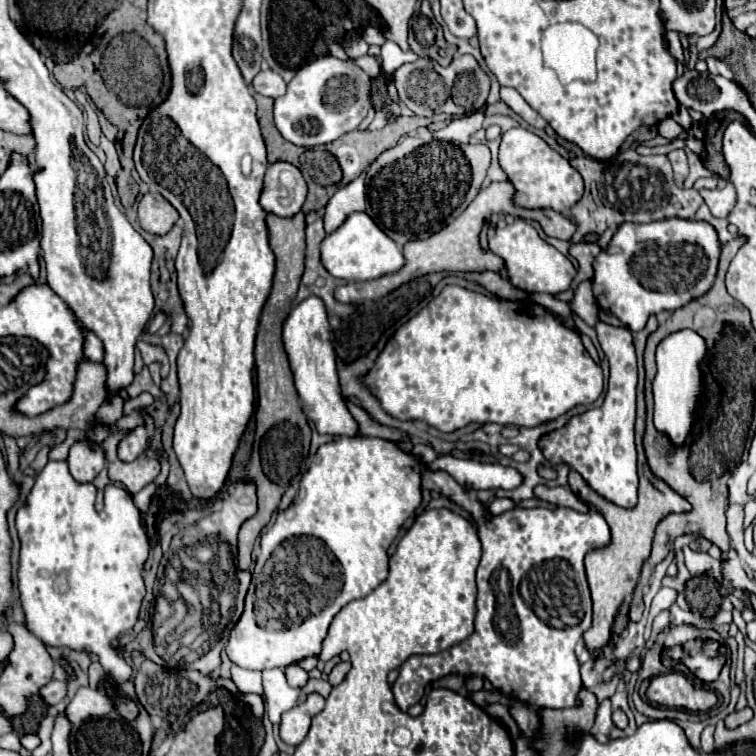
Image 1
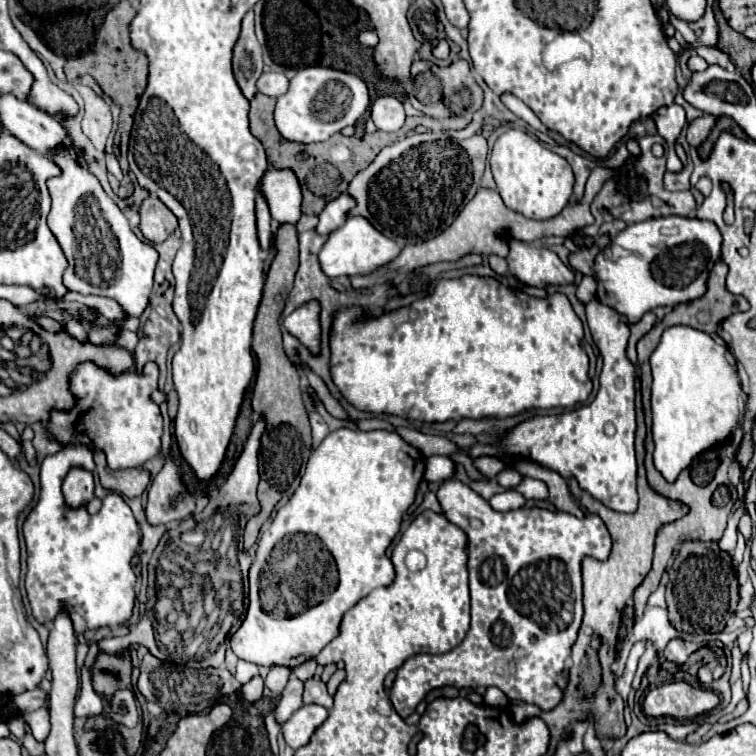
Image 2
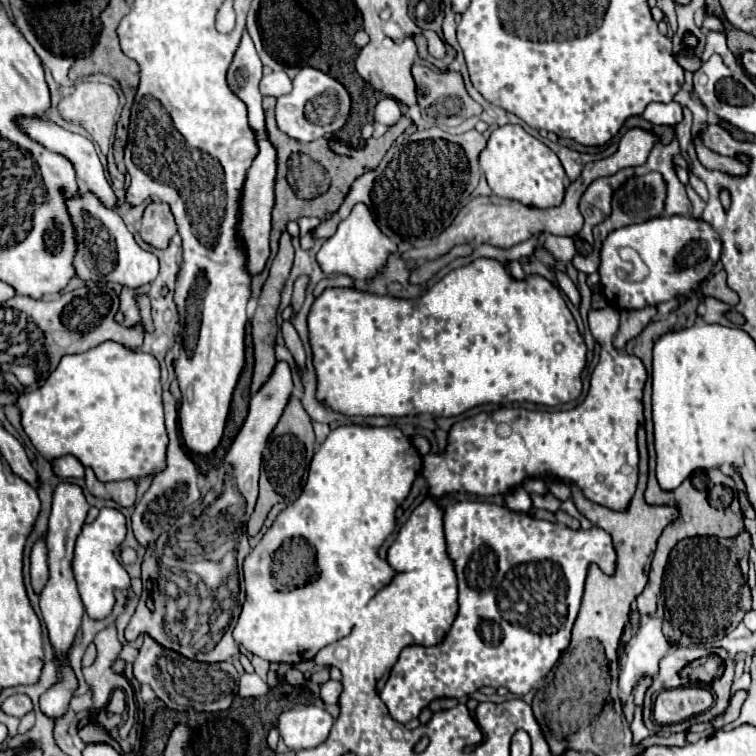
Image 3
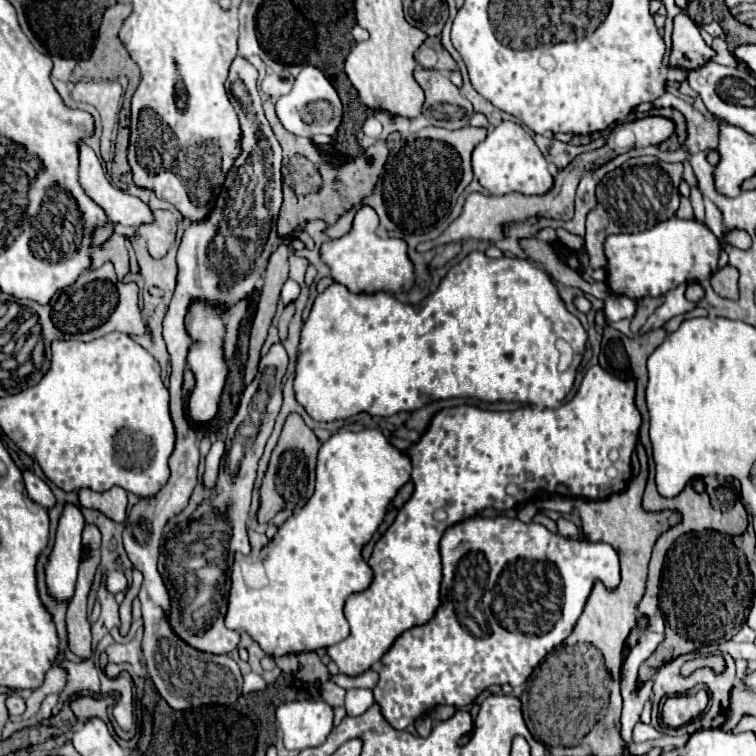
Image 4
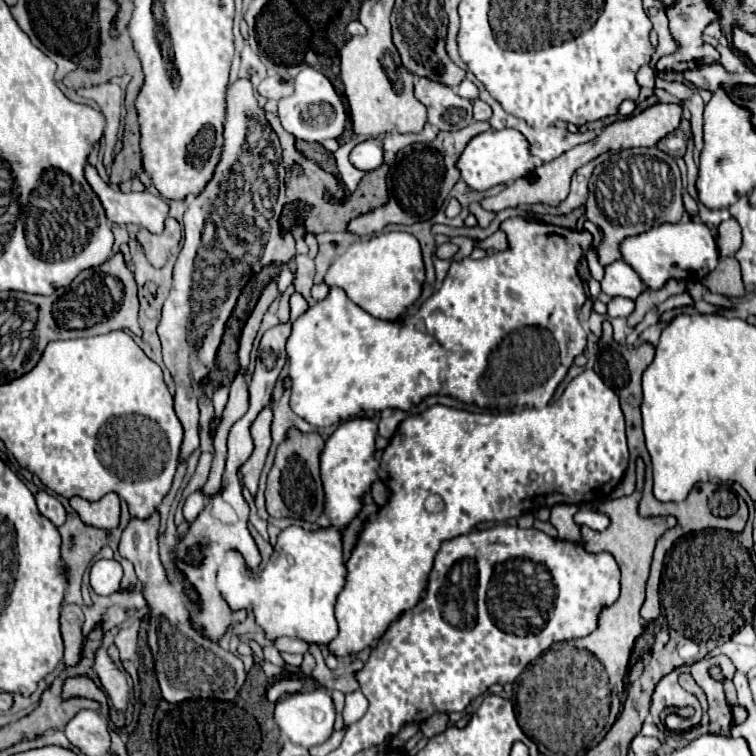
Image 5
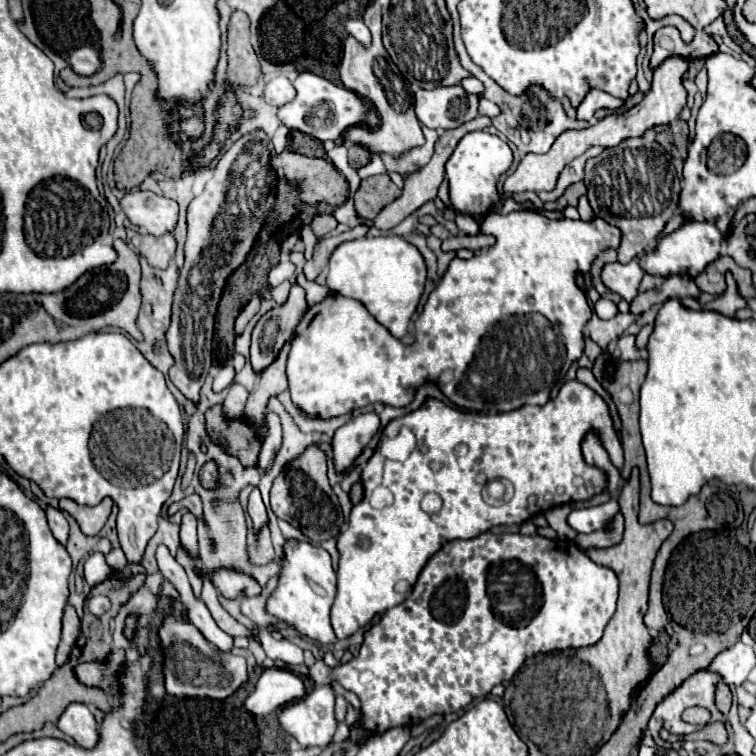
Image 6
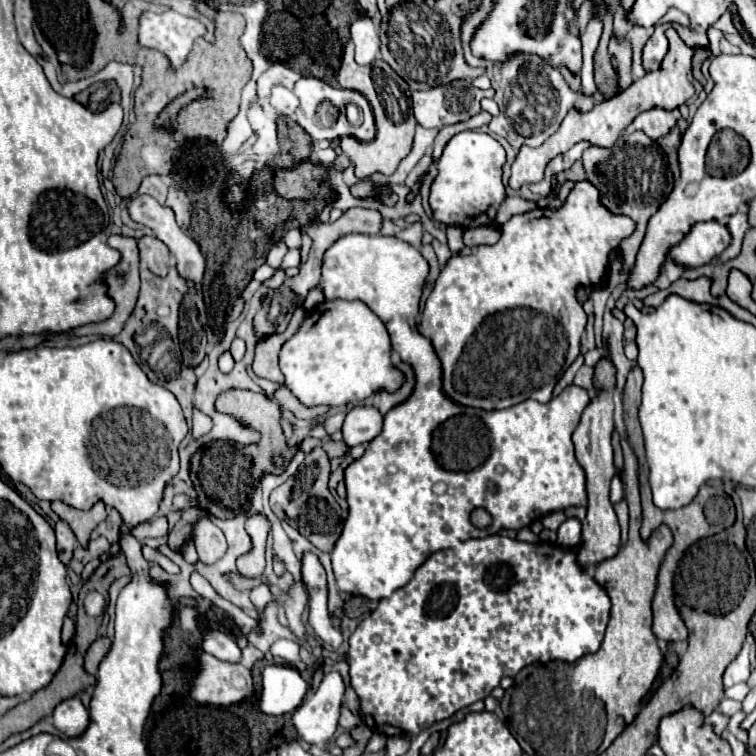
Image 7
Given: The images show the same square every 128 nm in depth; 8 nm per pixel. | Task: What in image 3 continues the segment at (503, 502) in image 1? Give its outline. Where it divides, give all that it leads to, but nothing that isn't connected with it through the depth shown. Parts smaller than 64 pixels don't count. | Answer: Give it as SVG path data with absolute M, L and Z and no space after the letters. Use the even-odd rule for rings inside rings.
M516 488L516 490L508 492L504 498L506 498L506 506L514 512L528 512L532 508L530 494L524 488Z

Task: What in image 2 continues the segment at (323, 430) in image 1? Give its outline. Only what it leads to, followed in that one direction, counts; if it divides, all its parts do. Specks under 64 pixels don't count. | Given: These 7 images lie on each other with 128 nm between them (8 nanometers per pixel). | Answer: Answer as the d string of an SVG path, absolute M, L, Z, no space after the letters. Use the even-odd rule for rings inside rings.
M308 302L306 306L298 308L290 316L284 318L284 328L292 332L304 346L318 352L318 338L320 338L320 324L318 324L318 302Z

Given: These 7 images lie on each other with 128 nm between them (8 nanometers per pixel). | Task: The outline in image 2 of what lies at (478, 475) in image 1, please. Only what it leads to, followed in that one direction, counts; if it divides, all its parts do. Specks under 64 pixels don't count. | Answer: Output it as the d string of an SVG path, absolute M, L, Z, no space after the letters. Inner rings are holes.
M430 456L426 460L426 470L424 478L428 482L442 482L454 472L454 462L448 456ZM506 468L506 470L502 470L500 474L498 474L498 484L500 486L504 486L504 488L516 488L520 482L522 482L522 474L518 472L518 470L514 470L514 468Z

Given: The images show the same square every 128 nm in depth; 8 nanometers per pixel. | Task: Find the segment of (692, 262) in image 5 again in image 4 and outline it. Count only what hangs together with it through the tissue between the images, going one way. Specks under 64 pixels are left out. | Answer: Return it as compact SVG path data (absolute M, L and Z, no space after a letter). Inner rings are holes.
M672 218L644 232L612 234L604 242L604 252L608 258L606 282L610 292L626 294L636 300L644 296L662 296L680 284L710 278L710 274L718 268L720 250L720 240L696 220Z

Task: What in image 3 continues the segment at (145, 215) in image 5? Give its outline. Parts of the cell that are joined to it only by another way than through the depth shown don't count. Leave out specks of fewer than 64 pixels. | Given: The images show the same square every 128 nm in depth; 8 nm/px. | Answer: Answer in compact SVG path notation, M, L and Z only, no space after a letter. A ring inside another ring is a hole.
M20 118L20 120L18 120L18 126L20 126L30 138L34 138L36 142L40 142L40 144L46 146L48 150L58 152L58 154L64 154L64 156L74 164L76 176L78 176L78 182L82 184L82 188L88 188L88 192L92 192L106 208L116 210L118 198L116 198L114 190L110 188L110 184L108 184L108 180L106 180L106 174L104 174L104 168L102 168L102 164L100 164L100 158L98 158L98 154L96 154L96 148L94 148L94 144L92 144L88 138L84 138L84 136L80 136L80 134L74 134L74 132L68 132L68 130L56 126L54 122L46 120L46 118Z

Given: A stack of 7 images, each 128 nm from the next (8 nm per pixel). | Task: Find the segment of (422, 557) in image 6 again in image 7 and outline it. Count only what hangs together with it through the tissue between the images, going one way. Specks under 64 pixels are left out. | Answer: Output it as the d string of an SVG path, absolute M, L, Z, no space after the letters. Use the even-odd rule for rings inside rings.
M348 234L348 236L342 236L340 240L336 240L324 254L324 262L322 262L322 290L324 290L324 296L326 300L336 300L336 298L342 298L342 300L362 300L386 326L388 334L390 334L390 342L392 342L392 350L396 350L402 358L402 362L406 362L412 370L414 370L414 378L416 378L416 384L414 384L414 390L412 394L398 406L394 406L386 416L384 416L384 428L382 432L368 444L366 452L354 460L350 466L344 468L344 484L346 484L346 496L348 496L348 518L344 522L344 530L332 550L332 566L334 566L334 576L338 580L338 586L344 594L362 594L362 596L368 596L370 600L382 600L386 596L390 596L394 590L402 588L404 584L410 582L410 578L414 576L416 568L430 556L434 554L436 550L444 550L444 548L450 548L452 542L458 540L468 540L468 538L484 538L484 536L494 536L498 530L522 530L526 528L528 524L532 524L534 520L542 518L544 514L548 512L558 512L558 510L566 510L570 506L584 506L586 504L586 488L584 488L584 470L580 468L576 456L574 456L574 448L572 448L572 432L576 430L578 422L580 422L580 416L582 416L582 410L586 408L586 404L590 402L590 394L574 384L570 384L560 396L552 398L550 402L546 404L540 404L536 400L524 400L512 408L506 408L506 410L480 410L476 414L482 416L484 424L488 426L490 430L490 438L492 438L492 454L488 458L482 460L482 466L476 466L476 468L456 468L456 472L448 472L444 470L442 466L438 466L430 454L430 436L434 432L434 428L444 422L446 418L450 416L456 416L462 412L462 408L448 400L446 394L442 392L442 368L440 368L440 360L432 348L432 342L428 338L424 338L418 330L416 330L416 316L418 316L418 302L420 302L420 294L422 294L422 286L424 286L424 280L428 276L428 262L424 260L424 256L414 248L410 246L408 242L402 242L398 240L396 236L382 236L382 234L376 234L376 236L368 236L368 234ZM498 466L502 466L504 470L498 472ZM476 506L482 506L490 512L492 516L492 526L488 530L478 530L470 524L470 514Z

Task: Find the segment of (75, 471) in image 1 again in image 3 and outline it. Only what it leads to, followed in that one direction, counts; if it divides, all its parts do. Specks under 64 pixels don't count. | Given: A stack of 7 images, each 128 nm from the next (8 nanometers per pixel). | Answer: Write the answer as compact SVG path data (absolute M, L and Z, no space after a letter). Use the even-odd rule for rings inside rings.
M58 484L52 498L52 514L50 514L50 526L48 526L48 584L40 592L40 610L48 628L48 636L54 644L56 654L66 654L74 642L74 634L80 628L80 618L84 614L84 604L80 600L76 580L72 576L72 556L74 556L74 544L80 534L80 528L84 526L88 502L82 494L82 488L74 484ZM64 664L62 666L62 672L60 672L60 682L56 686L52 686L48 692L42 694L40 698L40 708L46 716L60 716L64 714L66 706L68 706L68 700L72 698L72 692L76 688L76 676L72 674L70 666Z

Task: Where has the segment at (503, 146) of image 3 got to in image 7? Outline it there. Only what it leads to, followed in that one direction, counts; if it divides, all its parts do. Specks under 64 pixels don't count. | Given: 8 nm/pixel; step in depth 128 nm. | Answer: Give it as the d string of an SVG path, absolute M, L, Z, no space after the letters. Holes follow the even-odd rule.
M466 130L450 138L438 158L438 176L430 186L432 218L446 226L478 228L492 224L496 210L506 198L502 184L502 166L506 162L504 148L486 132Z

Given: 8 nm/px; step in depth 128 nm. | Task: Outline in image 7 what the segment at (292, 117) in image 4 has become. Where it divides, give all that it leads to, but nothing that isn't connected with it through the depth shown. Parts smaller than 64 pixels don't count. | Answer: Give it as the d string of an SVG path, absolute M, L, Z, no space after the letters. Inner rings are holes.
M300 78L294 86L294 94L298 96L300 100L300 106L296 110L296 122L310 134L310 138L314 142L318 140L336 140L336 138L342 138L342 136L352 136L360 142L372 142L374 140L374 116L372 116L372 108L368 104L368 100L354 92L354 90L344 90L344 88L332 88L330 84L318 80L318 78ZM354 104L360 108L362 112L362 124L360 126L350 126L348 122L348 116L346 116L346 108Z

